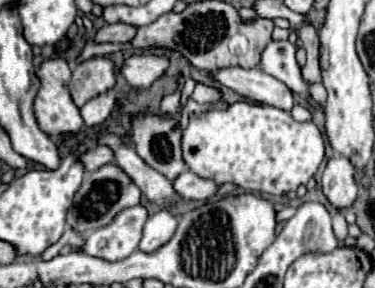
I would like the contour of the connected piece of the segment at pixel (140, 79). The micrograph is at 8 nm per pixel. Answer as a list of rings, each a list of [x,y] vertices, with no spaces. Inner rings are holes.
[[[133,55],[125,59],[121,73],[131,87],[151,87],[153,81],[163,77],[169,67],[169,57],[165,55]]]

